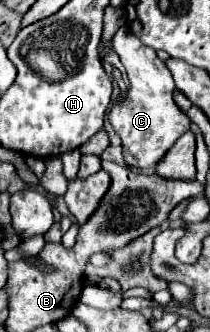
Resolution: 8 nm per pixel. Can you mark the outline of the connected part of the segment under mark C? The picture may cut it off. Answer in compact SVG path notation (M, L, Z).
M121 27L115 37L113 37L113 49L115 53L121 57L121 63L125 65L127 69L127 75L129 75L129 95L127 99L119 97L119 103L117 107L111 109L109 113L109 119L111 119L111 125L115 127L115 131L121 135L121 141L123 141L123 157L125 157L125 163L129 167L139 167L139 169L147 169L151 165L157 165L161 161L161 157L171 149L171 145L177 141L177 137L181 137L181 133L185 133L189 129L189 119L185 113L179 111L179 107L175 105L173 101L173 91L175 91L175 85L173 85L173 75L169 73L167 65L157 57L157 53L149 47L145 47L141 41L137 41L137 37L133 37L133 33L127 29L127 27Z

